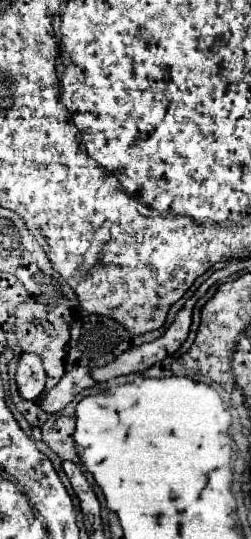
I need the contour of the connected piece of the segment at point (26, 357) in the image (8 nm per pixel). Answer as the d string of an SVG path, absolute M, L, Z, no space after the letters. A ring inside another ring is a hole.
M22 353L18 371L16 371L16 383L20 389L20 395L24 399L36 399L46 385L46 373L42 359L34 353Z

